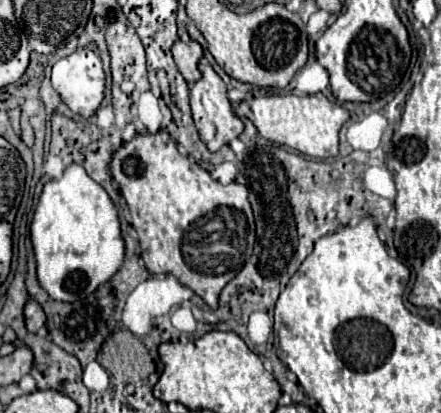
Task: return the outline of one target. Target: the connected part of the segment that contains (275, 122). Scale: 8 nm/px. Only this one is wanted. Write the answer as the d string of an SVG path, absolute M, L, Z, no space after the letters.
M284 94L284 96L260 96L244 102L244 114L252 120L258 132L276 144L290 146L310 158L334 158L338 154L338 132L342 124L350 118L350 112L330 102L324 94Z

